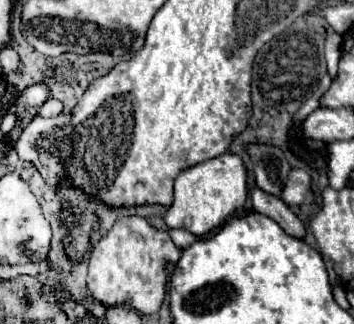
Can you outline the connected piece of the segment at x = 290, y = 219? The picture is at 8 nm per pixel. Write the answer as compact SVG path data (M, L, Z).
M260 187L252 189L252 205L254 211L274 219L288 235L302 239L304 237L304 225L298 221L298 217L286 207L286 203L274 195L266 195L266 191L262 191Z

